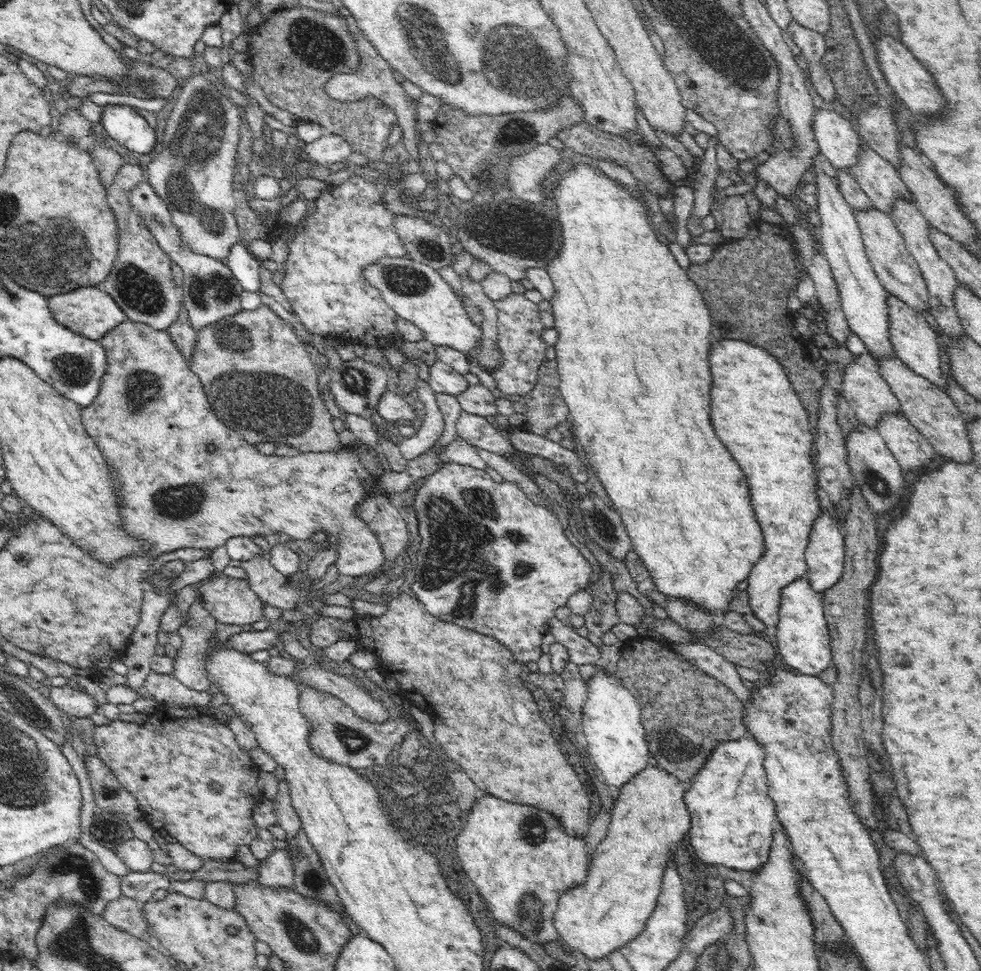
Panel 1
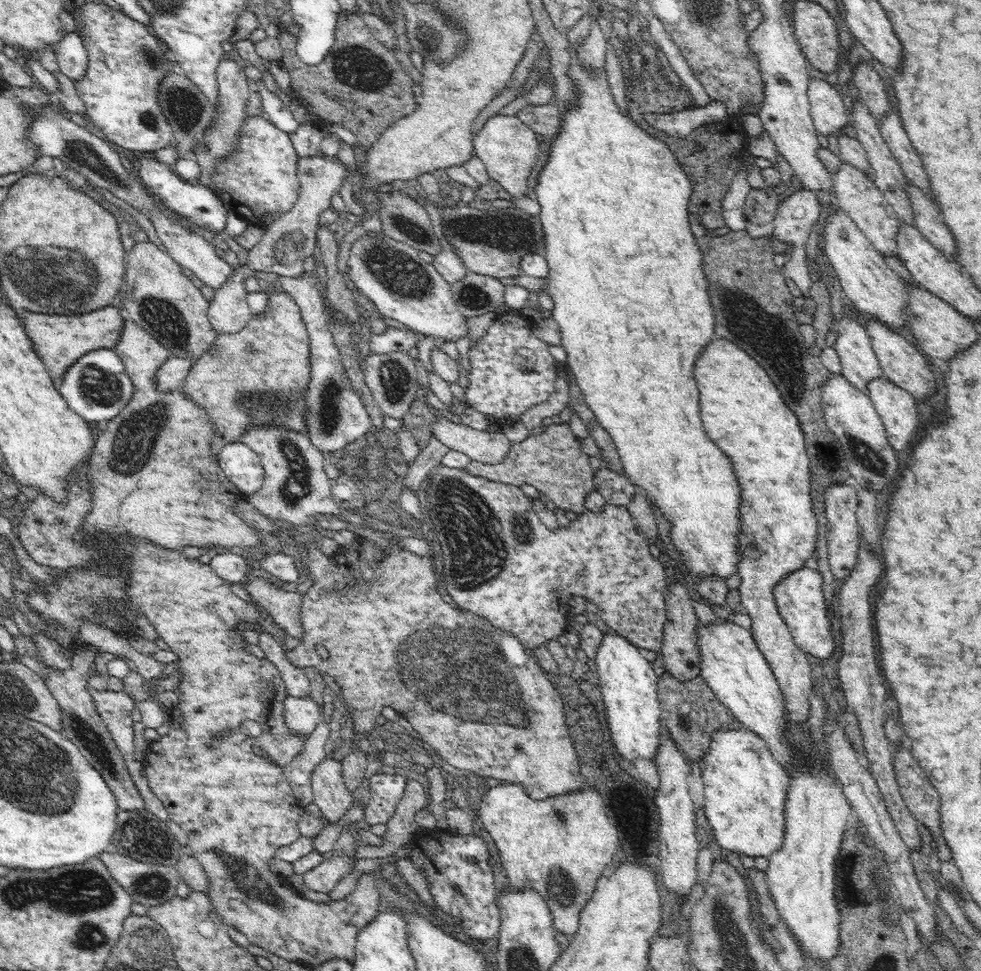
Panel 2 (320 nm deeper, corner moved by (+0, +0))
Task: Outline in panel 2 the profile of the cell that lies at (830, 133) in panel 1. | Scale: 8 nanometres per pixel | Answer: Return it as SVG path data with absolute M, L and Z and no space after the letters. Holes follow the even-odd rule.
M812 78L807 95L816 132L841 136L838 132L846 126L847 116L840 93L827 81Z

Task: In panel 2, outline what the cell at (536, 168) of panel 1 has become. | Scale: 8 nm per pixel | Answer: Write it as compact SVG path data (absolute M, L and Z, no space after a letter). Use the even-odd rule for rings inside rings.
M498 114L490 117L475 136L473 154L483 160L489 176L516 197L527 194L528 176L538 158L538 144L536 133L516 115Z

